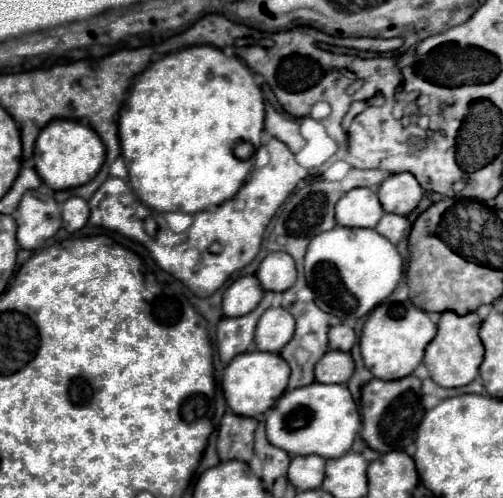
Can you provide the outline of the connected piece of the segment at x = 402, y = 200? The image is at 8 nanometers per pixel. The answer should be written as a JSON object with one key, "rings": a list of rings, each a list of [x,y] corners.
{"rings":[[[408,172],[388,176],[380,188],[378,198],[384,212],[396,212],[400,216],[408,216],[414,212],[422,200],[422,188],[416,178]]]}

